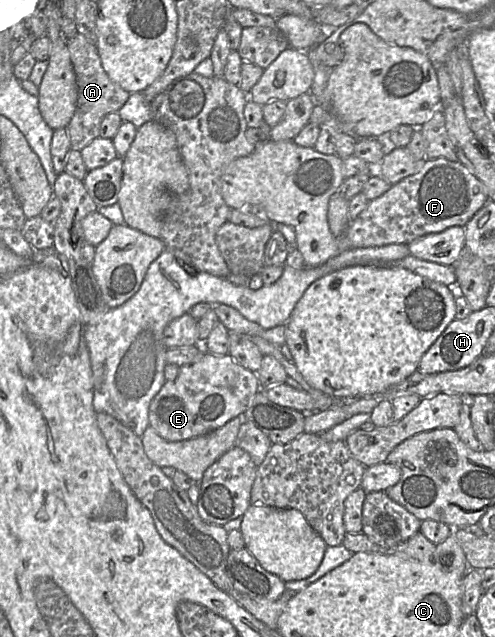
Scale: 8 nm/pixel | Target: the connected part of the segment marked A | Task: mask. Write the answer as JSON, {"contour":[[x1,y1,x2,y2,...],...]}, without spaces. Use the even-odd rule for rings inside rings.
{"contour":[[72,20,60,26,60,38,67,54,72,73,71,118,66,125,69,147,80,151,99,137,102,117,116,112,125,102,125,90,109,79,97,60,89,37,86,37]]}

